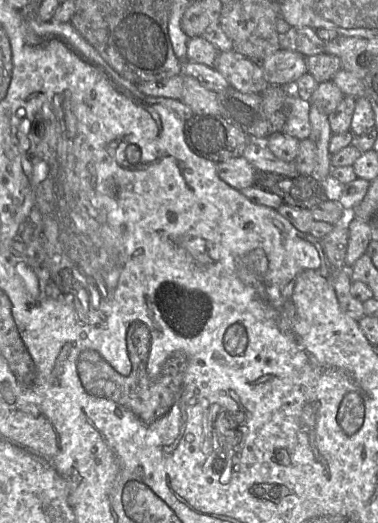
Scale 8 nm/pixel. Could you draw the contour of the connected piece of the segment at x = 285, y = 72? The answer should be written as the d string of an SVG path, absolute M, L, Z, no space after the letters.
M279 49L259 63L268 84L293 87L307 73L305 56L286 49Z

